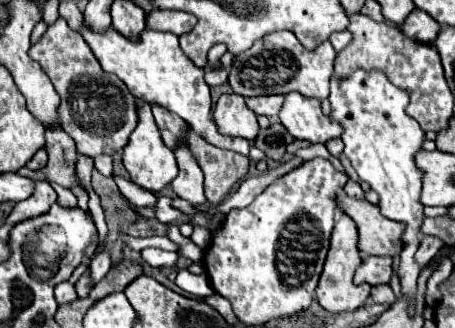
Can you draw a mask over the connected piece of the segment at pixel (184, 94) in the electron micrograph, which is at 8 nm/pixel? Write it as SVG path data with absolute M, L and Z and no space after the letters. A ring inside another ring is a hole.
M85 25L81 27L79 33L89 43L91 51L99 59L101 67L107 73L117 75L129 87L129 91L135 95L135 99L145 101L149 105L161 105L161 107L169 109L171 113L185 119L187 125L195 133L199 133L205 141L209 141L215 147L229 149L229 151L235 151L241 155L249 155L249 149L251 149L249 139L223 135L215 127L215 121L211 115L213 101L209 95L209 85L205 83L205 69L195 67L195 63L191 63L191 59L187 59L187 55L183 55L177 35L145 29L141 33L139 41L129 41L121 33L117 33L113 27L107 33L99 35L99 33L93 33L91 29L87 29Z

